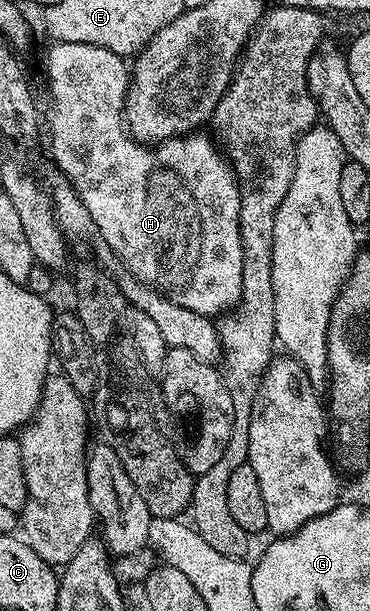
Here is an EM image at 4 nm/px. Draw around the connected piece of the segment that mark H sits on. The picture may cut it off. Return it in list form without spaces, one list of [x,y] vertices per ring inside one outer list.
[[[53,42],[48,46],[45,80],[49,83],[53,160],[62,172],[60,175],[77,191],[83,206],[90,212],[96,233],[129,267],[126,269],[130,275],[195,314],[217,318],[240,305],[243,282],[241,191],[226,153],[213,145],[212,135],[204,136],[201,130],[152,146],[134,140],[123,115],[131,79],[126,57],[103,46],[79,42]]]

